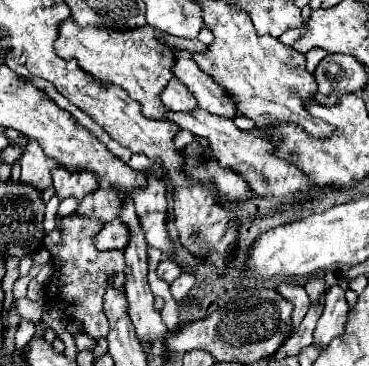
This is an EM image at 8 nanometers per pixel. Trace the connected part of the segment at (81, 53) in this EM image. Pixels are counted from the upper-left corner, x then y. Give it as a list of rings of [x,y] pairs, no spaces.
[[[71,17],[63,23],[59,39],[55,41],[55,51],[63,55],[63,59],[77,59],[77,63],[103,85],[123,87],[131,99],[141,103],[143,115],[151,119],[165,119],[169,113],[169,109],[163,107],[159,95],[163,87],[167,87],[167,83],[175,77],[171,71],[175,65],[175,49],[189,49],[201,53],[207,51],[207,47],[197,41],[179,41],[179,45],[171,43],[167,35],[155,31],[149,25],[133,31],[103,31],[101,27],[79,29]]]

